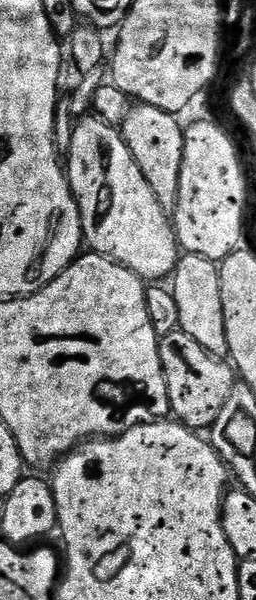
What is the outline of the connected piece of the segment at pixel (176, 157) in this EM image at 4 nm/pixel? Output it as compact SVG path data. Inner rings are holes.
M141 104L131 105L125 118L121 119L120 129L136 164L140 164L140 172L144 172L144 180L156 192L156 200L167 212L173 211L180 196L180 170L184 164L183 123L178 123L175 115L155 106Z

